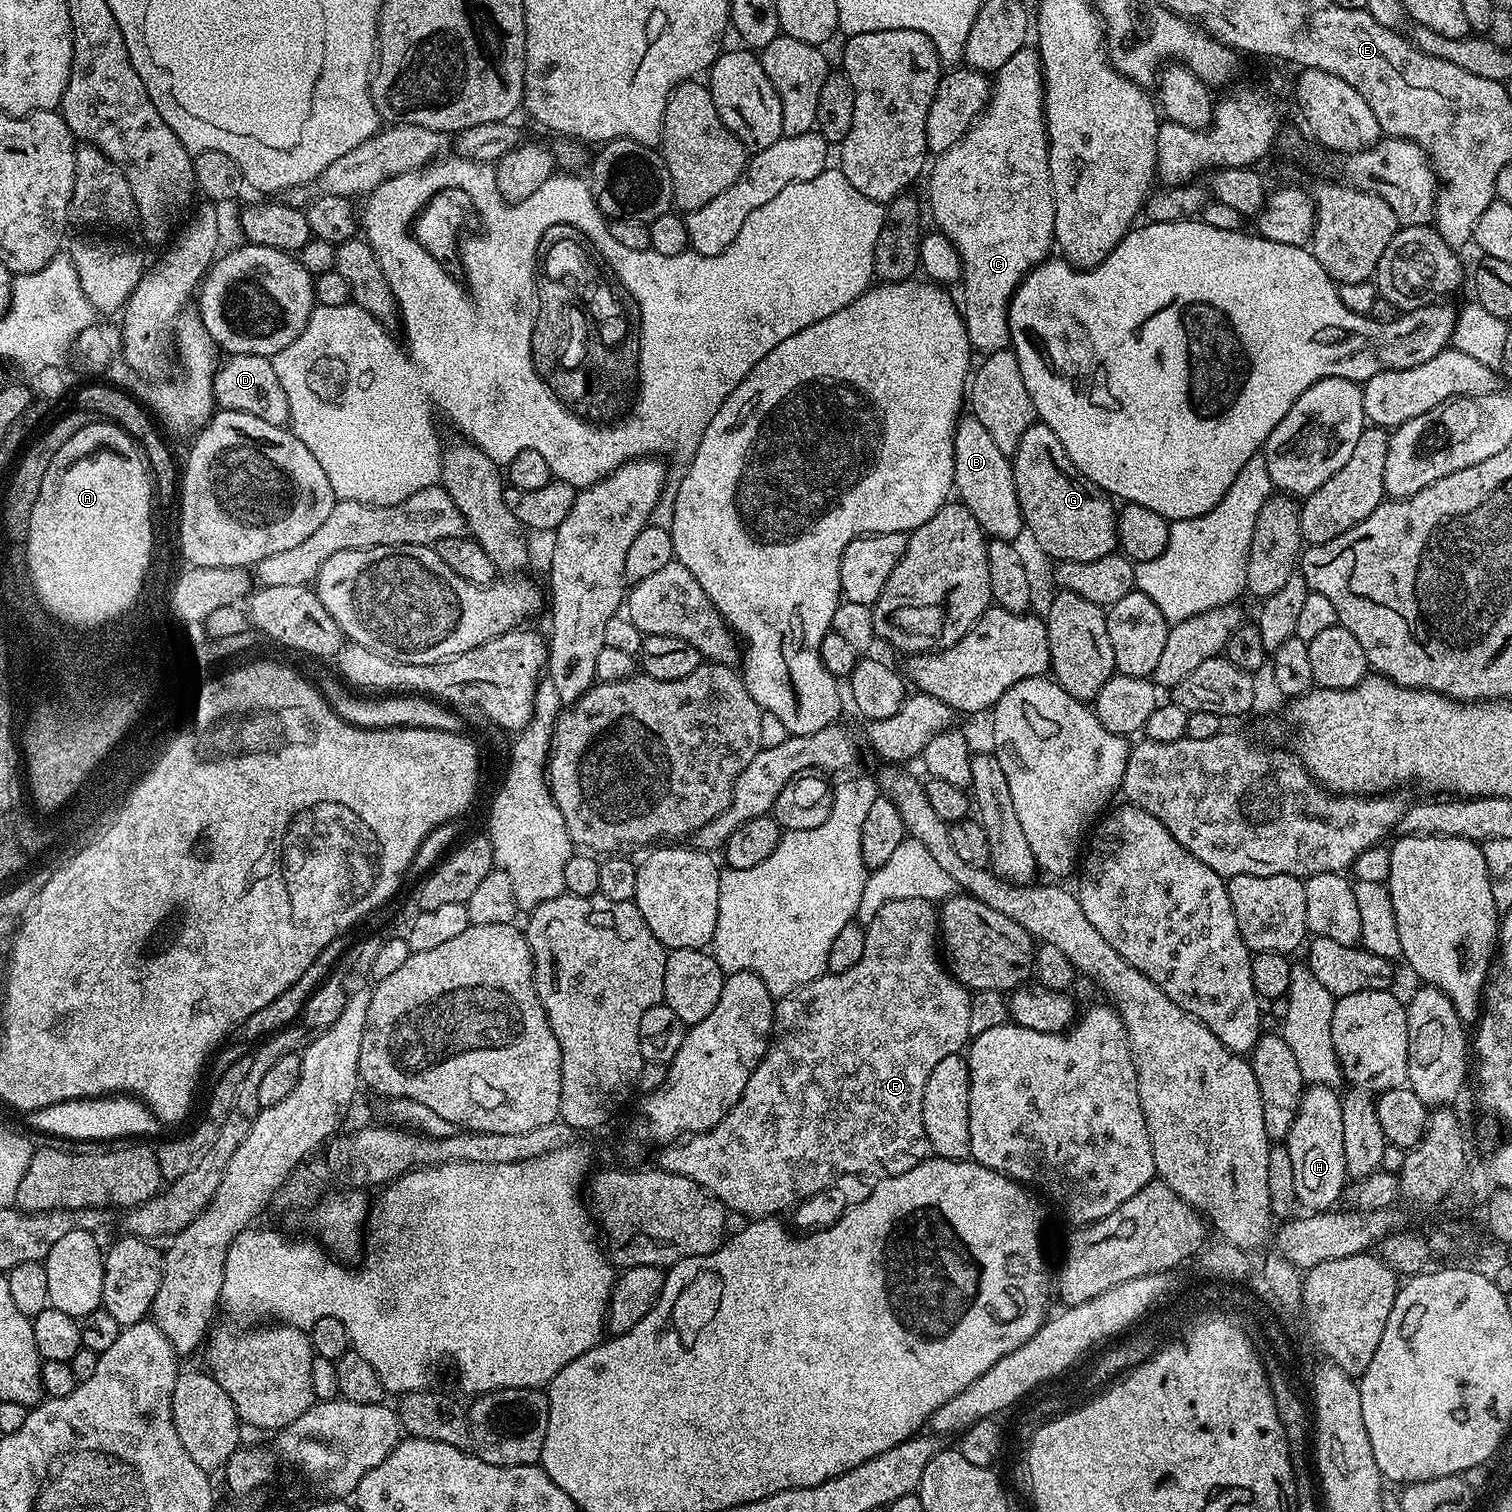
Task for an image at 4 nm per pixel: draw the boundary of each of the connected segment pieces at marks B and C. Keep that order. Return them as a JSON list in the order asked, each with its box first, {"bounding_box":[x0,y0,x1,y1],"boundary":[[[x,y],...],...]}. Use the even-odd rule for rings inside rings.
[{"bounding_box":[954,414,1025,541],"boundary":[[[972,414],[961,415],[956,424],[956,433],[954,434],[954,488],[958,493],[959,503],[965,504],[970,510],[970,514],[974,514],[974,518],[978,518],[985,537],[994,540],[1015,541],[1016,535],[1025,531],[1024,515],[1020,509],[1014,478],[1012,477],[1012,461],[1009,456],[998,450],[997,443],[990,438],[989,431]]]},{"bounding_box":[927,47,1054,354],"boundary":[[[1024,47],[994,73],[994,83],[990,88],[988,105],[983,113],[976,118],[975,124],[968,129],[968,133],[959,140],[950,150],[939,153],[935,157],[936,165],[927,173],[928,176],[928,204],[932,207],[932,220],[937,229],[952,243],[956,253],[960,255],[962,265],[962,285],[964,284],[964,304],[962,300],[962,315],[966,334],[970,338],[973,349],[977,353],[989,354],[994,351],[1007,349],[1012,342],[1010,326],[1008,325],[1008,304],[1012,301],[1012,295],[1016,288],[1024,280],[1024,275],[1043,260],[1049,259],[1054,248],[1054,202],[1052,201],[1052,183],[1050,182],[1050,166],[1048,165],[1048,131],[1044,125],[1044,69],[1040,67],[1040,53],[1031,47]]]}]

